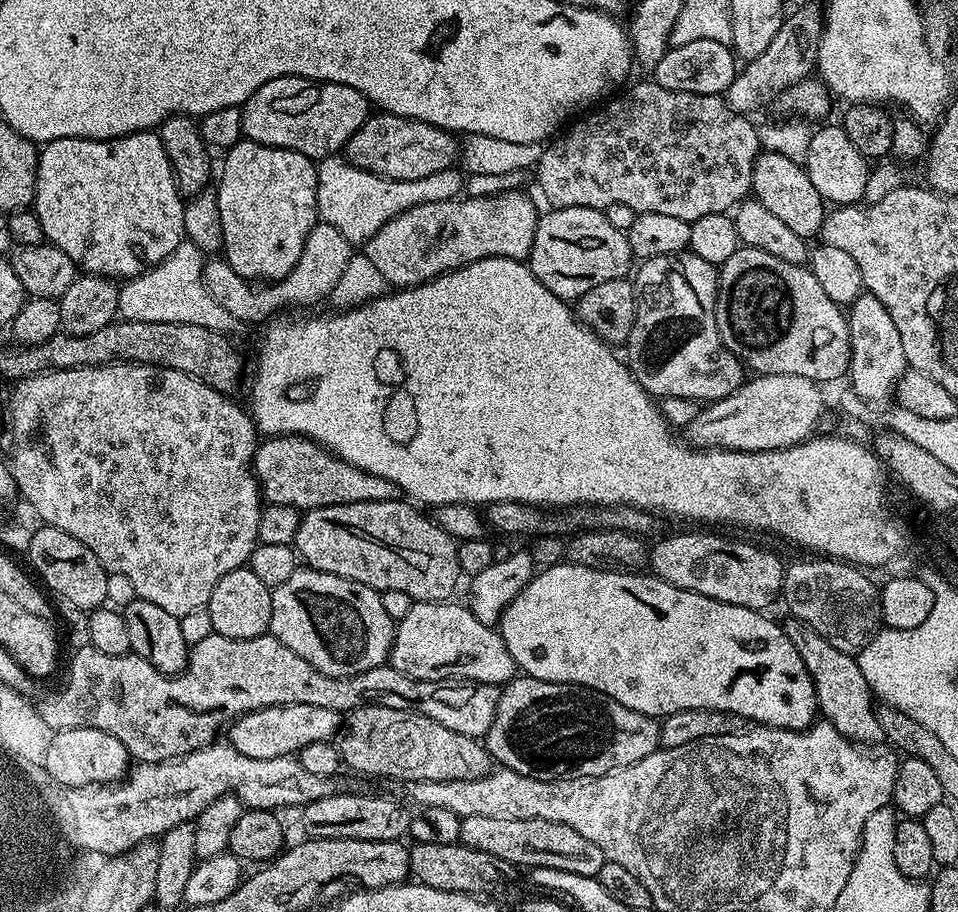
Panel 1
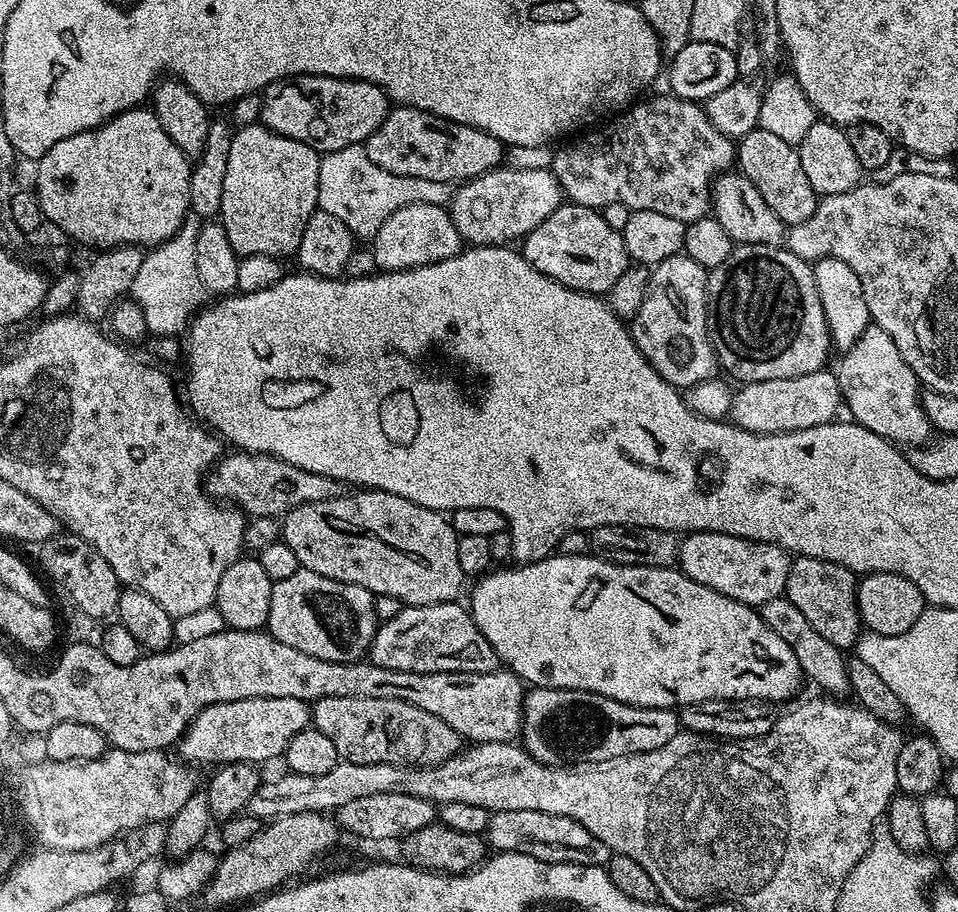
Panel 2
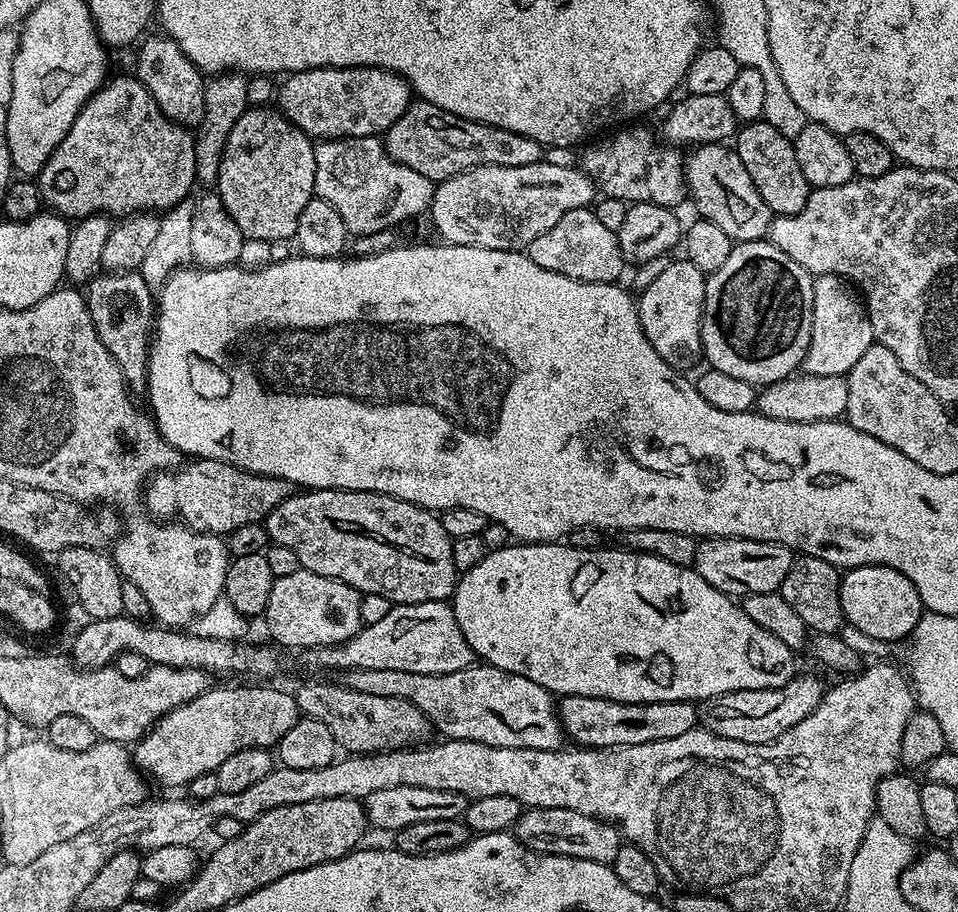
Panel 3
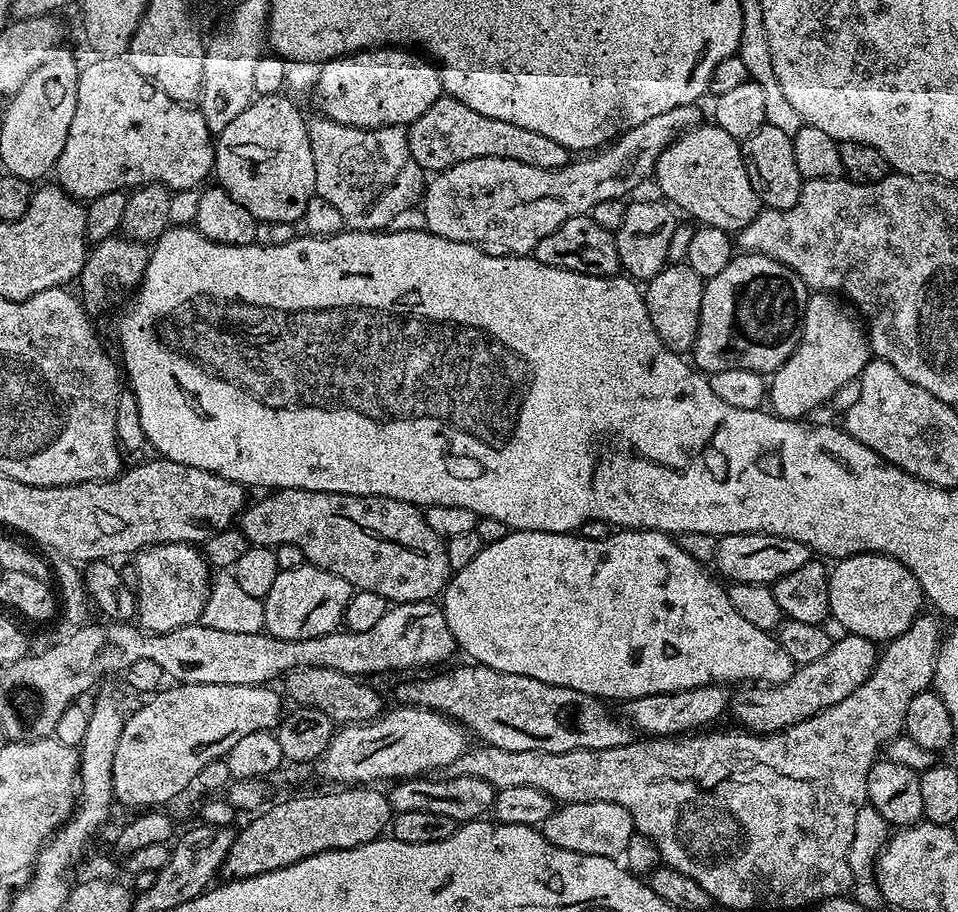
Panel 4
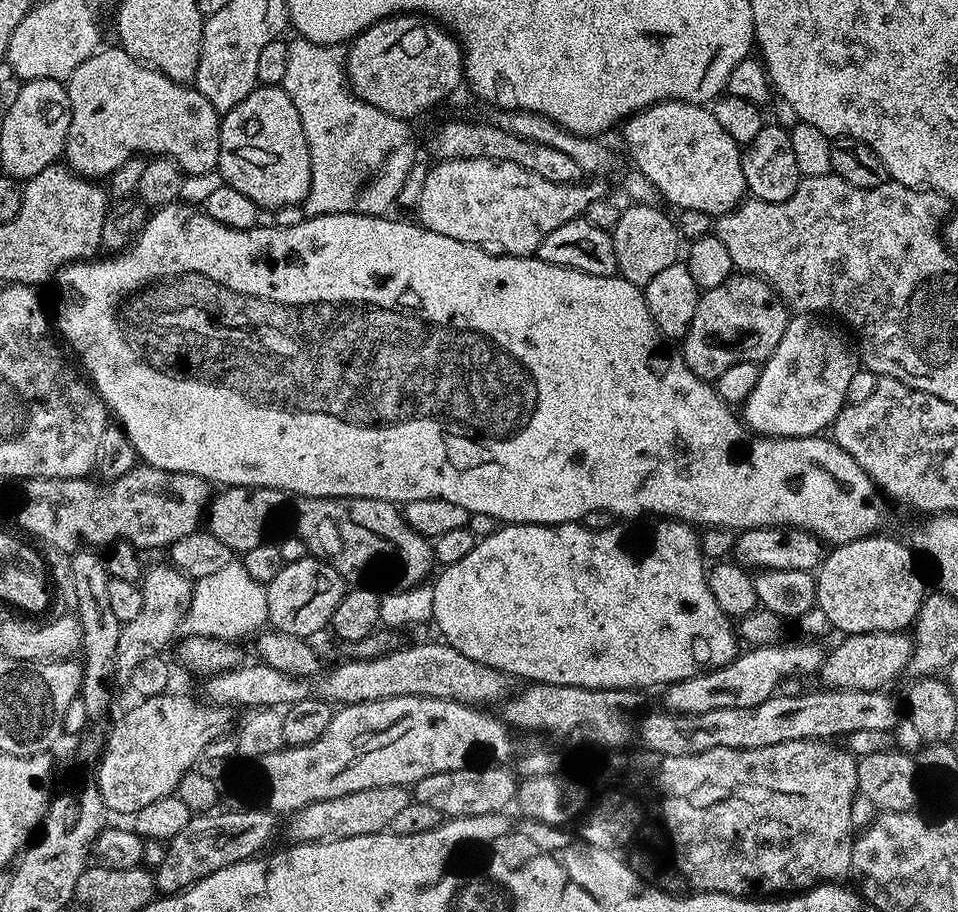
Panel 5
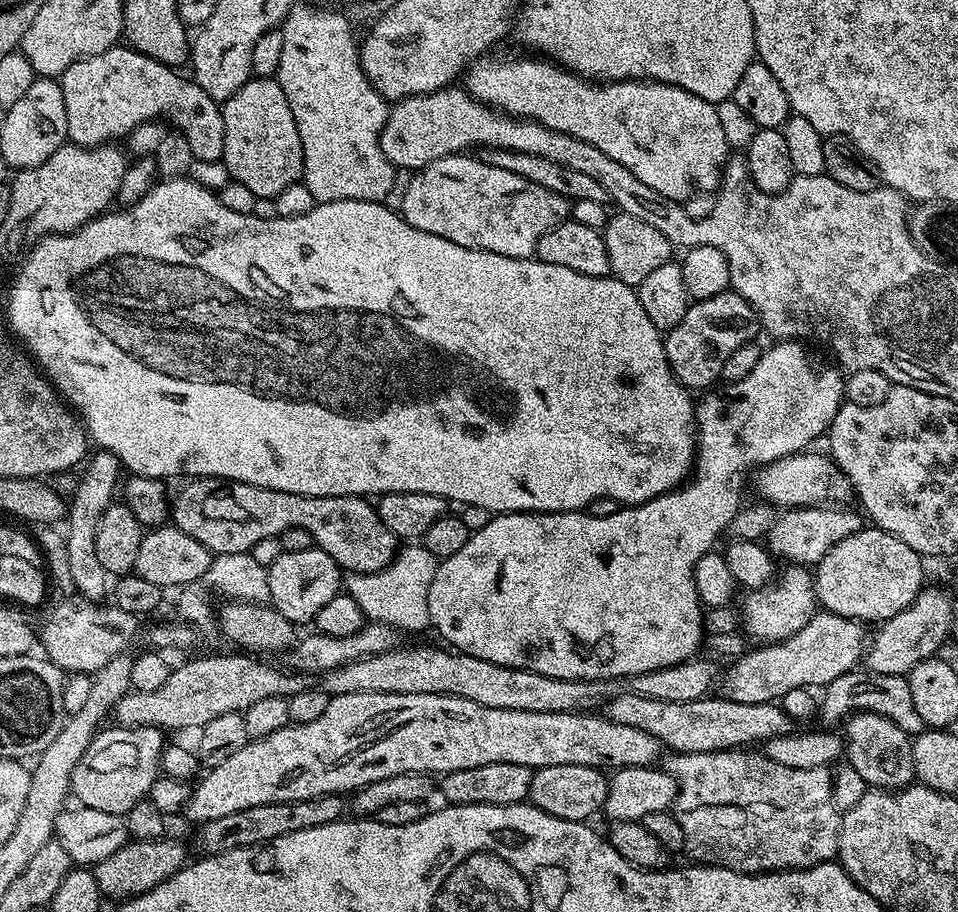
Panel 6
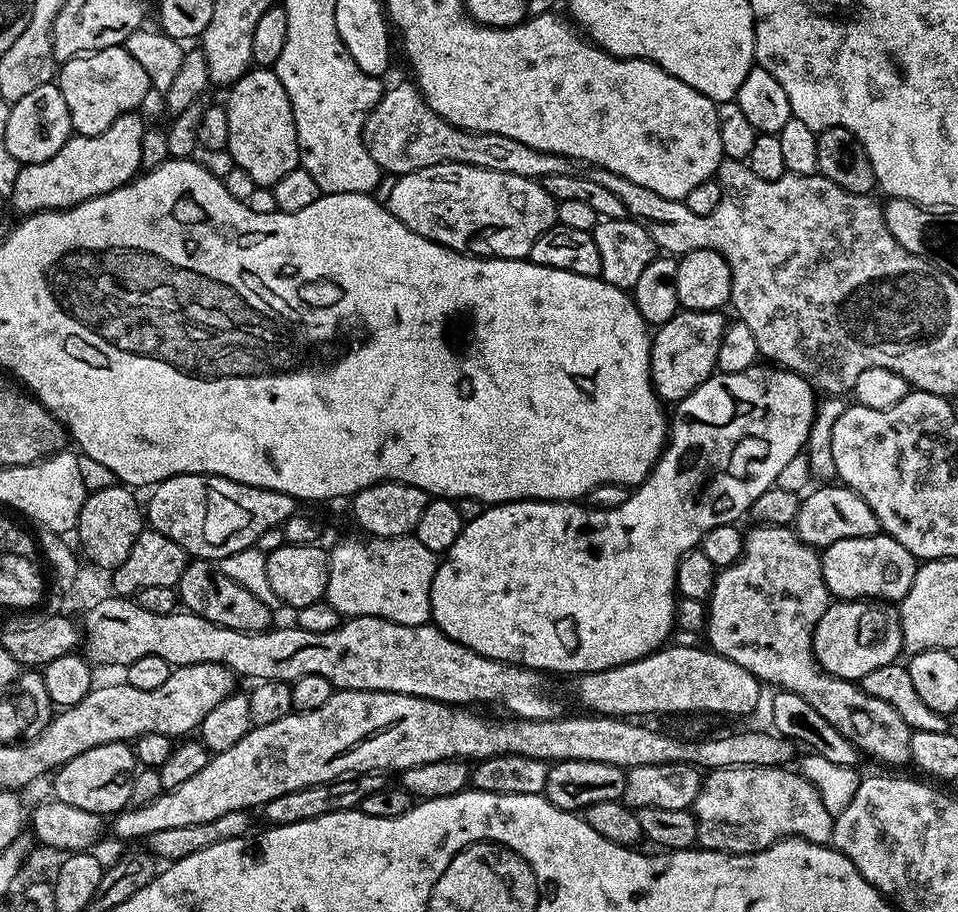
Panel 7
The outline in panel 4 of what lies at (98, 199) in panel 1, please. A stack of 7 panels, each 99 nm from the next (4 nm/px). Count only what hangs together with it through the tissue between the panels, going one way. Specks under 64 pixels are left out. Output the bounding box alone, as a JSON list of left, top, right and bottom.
[54,56,216,202]

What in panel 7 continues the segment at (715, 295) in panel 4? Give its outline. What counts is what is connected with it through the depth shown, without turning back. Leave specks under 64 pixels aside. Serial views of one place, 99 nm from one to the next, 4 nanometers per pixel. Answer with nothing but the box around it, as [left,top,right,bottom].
[650,310,726,402]

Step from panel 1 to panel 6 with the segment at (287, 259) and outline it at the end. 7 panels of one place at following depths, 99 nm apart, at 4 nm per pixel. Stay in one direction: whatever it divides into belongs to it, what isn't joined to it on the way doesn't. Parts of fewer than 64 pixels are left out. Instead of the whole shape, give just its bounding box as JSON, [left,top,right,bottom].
[223,78,304,198]

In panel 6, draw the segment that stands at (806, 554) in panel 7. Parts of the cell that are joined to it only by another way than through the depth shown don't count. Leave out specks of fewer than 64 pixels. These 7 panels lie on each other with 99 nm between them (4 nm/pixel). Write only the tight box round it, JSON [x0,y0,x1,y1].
[739,566,916,790]

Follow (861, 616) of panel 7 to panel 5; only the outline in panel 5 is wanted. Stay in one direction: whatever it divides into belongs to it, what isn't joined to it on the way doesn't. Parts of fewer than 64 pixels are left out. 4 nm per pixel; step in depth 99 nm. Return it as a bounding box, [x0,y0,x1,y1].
[663,639,825,714]

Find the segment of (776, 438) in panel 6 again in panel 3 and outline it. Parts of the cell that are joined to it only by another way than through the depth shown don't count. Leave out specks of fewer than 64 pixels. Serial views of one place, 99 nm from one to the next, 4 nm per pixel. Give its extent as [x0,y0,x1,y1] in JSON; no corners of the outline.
[450,274,874,704]

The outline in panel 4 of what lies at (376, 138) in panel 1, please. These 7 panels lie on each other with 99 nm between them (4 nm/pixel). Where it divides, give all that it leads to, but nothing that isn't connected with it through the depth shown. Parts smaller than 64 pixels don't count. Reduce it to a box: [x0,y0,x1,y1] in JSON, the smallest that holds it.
[406,94,570,174]

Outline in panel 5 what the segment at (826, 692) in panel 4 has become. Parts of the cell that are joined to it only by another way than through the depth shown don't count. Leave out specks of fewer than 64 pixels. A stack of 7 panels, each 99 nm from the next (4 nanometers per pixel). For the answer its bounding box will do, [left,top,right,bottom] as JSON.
[818,632,913,690]

